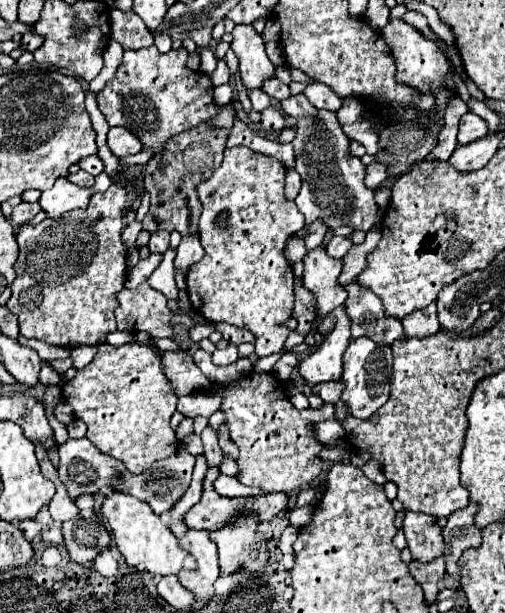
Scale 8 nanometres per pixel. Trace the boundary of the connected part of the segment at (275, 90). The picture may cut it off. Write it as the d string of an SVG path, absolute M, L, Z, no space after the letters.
M269 78L265 84L263 84L263 92L267 92L271 98L275 100L283 100L283 98L289 98L291 92L289 92L289 86L283 84L279 78Z

